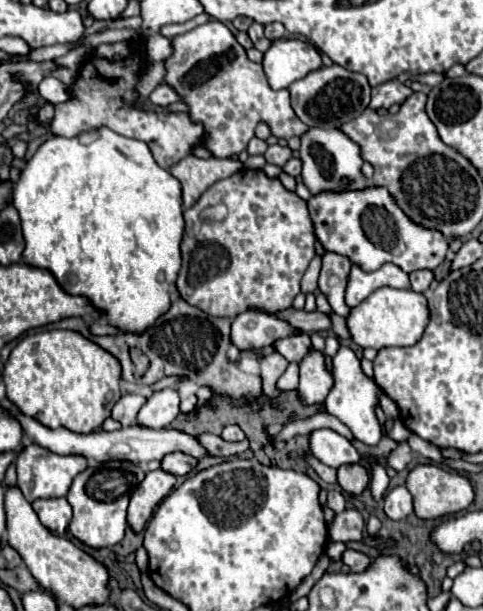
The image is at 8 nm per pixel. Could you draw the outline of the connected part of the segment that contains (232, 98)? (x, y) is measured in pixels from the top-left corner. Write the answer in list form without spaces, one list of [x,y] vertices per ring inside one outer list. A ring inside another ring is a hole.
[[[210,20],[186,34],[174,36],[172,46],[174,54],[166,60],[168,72],[164,82],[178,90],[190,106],[190,116],[206,126],[206,148],[214,156],[228,158],[246,150],[260,120],[270,126],[274,136],[286,140],[292,136],[302,136],[308,130],[308,126],[294,114],[288,90],[272,90],[268,86],[262,66],[246,58],[244,48],[222,22]]]

